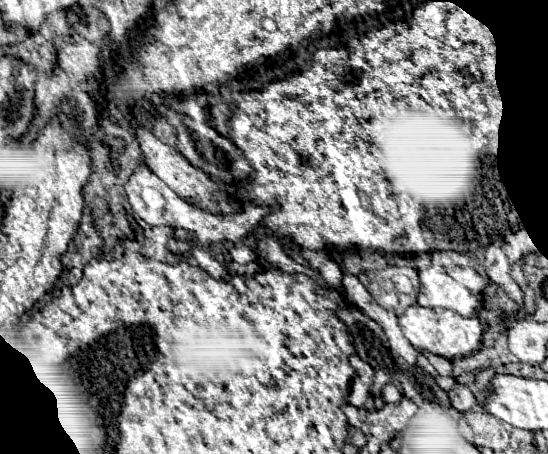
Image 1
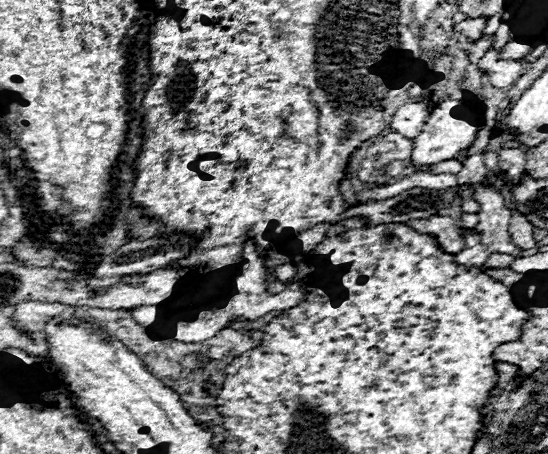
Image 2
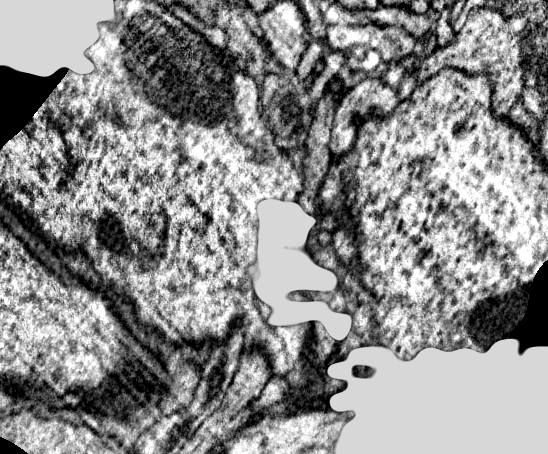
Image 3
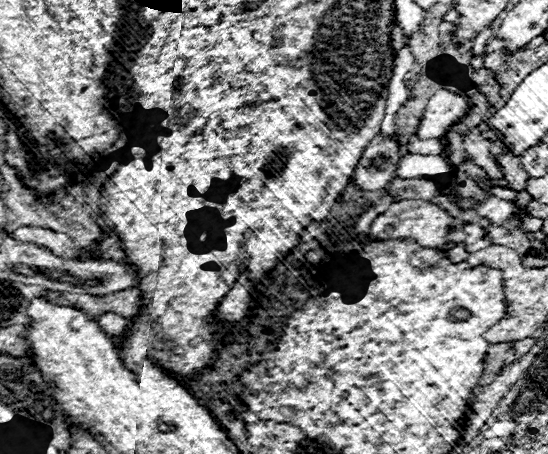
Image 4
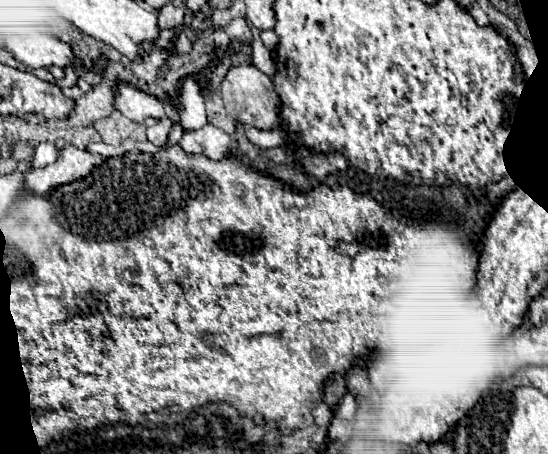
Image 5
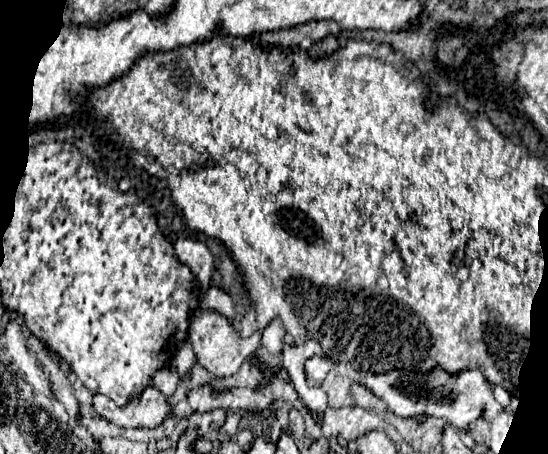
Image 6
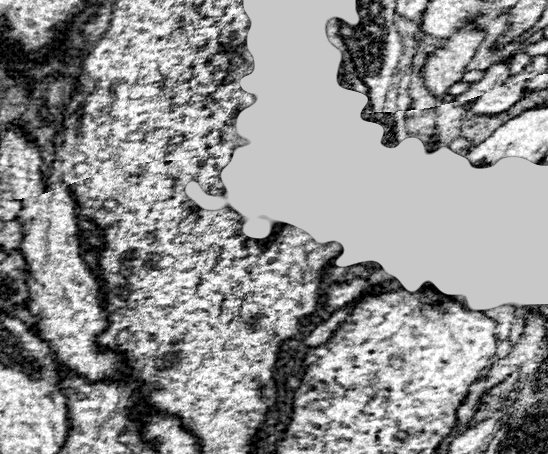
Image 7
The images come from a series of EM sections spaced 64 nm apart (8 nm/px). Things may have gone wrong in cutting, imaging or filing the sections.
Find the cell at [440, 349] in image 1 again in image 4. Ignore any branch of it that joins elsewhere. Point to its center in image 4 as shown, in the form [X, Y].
[447, 108]

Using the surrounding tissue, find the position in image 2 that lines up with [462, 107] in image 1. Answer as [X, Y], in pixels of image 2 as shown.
[265, 4]

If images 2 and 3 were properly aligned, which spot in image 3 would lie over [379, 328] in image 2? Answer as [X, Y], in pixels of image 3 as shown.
[416, 194]

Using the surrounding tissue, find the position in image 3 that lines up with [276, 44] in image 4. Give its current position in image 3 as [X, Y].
[134, 136]

